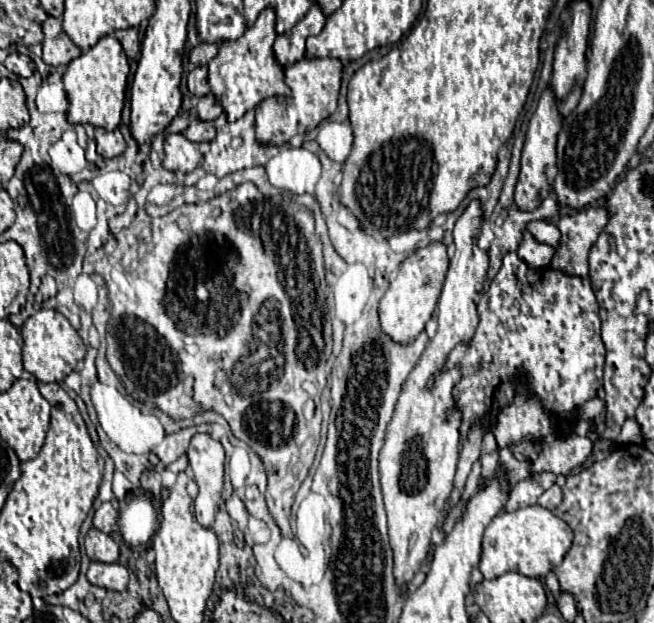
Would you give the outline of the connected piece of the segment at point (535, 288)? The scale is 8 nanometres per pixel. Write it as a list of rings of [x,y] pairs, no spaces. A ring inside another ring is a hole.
[[[515,252],[505,254],[501,270],[491,280],[489,290],[477,302],[479,326],[467,344],[455,346],[443,370],[451,370],[459,366],[461,380],[455,384],[453,398],[455,408],[461,414],[461,444],[467,440],[469,430],[475,424],[483,424],[491,428],[503,408],[507,408],[515,394],[517,384],[519,390],[531,392],[541,406],[549,412],[555,436],[565,438],[573,432],[575,420],[579,420],[579,408],[597,396],[597,388],[603,382],[603,362],[605,362],[605,346],[601,340],[601,322],[599,322],[599,304],[591,290],[591,282],[563,274],[561,270],[541,268],[535,270],[527,266]]]

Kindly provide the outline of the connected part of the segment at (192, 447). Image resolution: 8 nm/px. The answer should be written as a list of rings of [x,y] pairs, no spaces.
[[[199,432],[191,438],[187,456],[189,466],[195,474],[195,482],[199,486],[199,494],[195,498],[197,522],[205,528],[211,528],[223,490],[225,450],[219,440],[211,438],[211,434]]]

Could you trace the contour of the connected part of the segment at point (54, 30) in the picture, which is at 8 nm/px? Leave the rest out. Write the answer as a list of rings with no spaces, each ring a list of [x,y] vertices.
[[[49,16],[43,24],[43,60],[51,66],[67,66],[71,60],[75,60],[81,50],[75,46],[75,42],[65,34],[61,20]]]

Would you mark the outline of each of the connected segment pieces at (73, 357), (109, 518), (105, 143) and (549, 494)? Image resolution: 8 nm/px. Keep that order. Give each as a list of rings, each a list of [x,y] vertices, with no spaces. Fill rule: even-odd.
[[[39,310],[21,326],[23,336],[23,366],[41,382],[57,382],[71,371],[82,371],[85,357],[85,343],[69,320],[57,310]]]
[[[103,502],[97,508],[95,516],[93,516],[93,524],[95,524],[97,530],[101,530],[105,534],[111,534],[115,524],[117,524],[117,516],[119,516],[119,512],[113,508],[113,504],[111,502]]]
[[[97,128],[95,142],[97,142],[97,152],[103,158],[115,158],[123,154],[126,149],[126,142],[118,128],[110,132],[105,128]]]
[[[553,484],[549,490],[545,490],[545,492],[541,494],[541,498],[539,498],[539,504],[541,504],[543,508],[547,508],[547,510],[555,510],[555,508],[559,506],[561,498],[563,498],[563,494],[561,494],[561,488],[559,488],[557,484]]]

